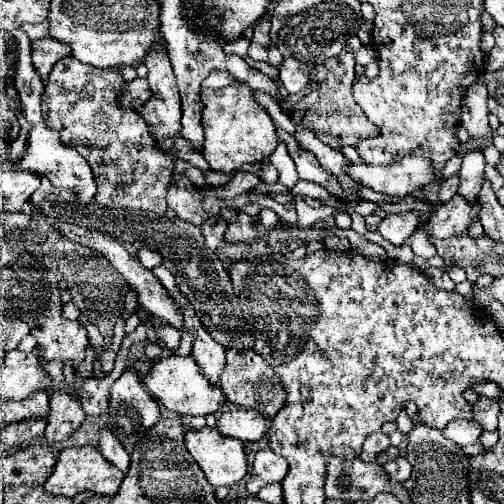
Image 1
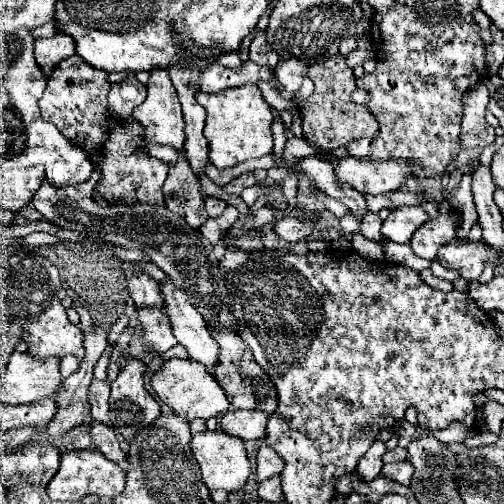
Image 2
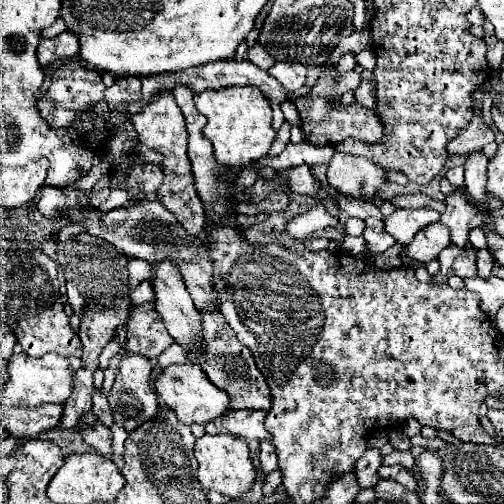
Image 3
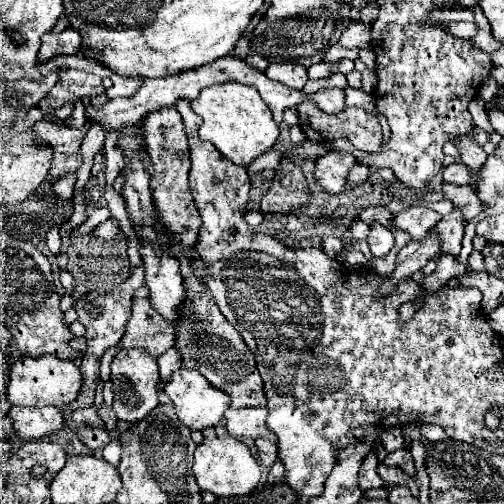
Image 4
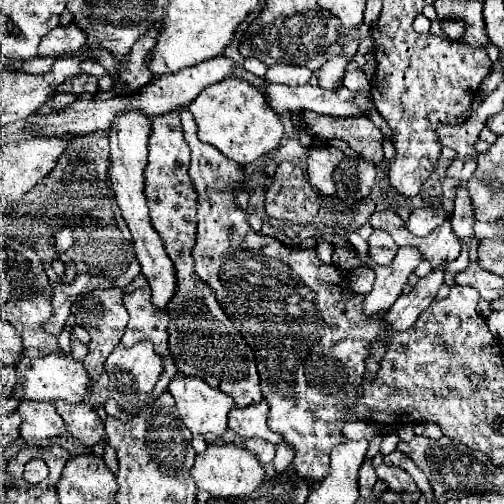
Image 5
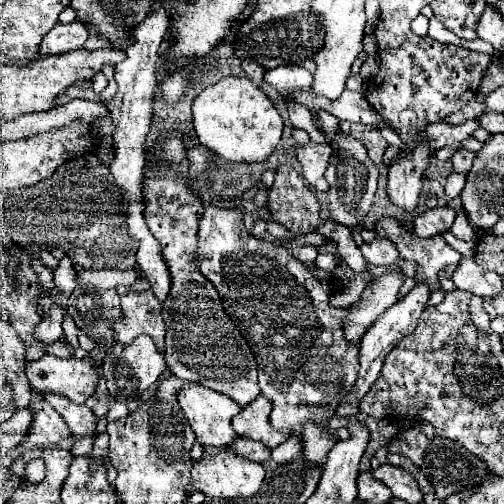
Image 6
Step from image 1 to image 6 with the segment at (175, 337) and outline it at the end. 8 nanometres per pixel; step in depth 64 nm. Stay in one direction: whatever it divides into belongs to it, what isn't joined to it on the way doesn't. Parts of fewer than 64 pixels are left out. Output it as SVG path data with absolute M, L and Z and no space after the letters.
M150 290L146 292L128 292L120 300L124 320L116 322L116 340L120 344L132 344L134 336L148 334L156 348L164 354L164 336L166 326L162 318L162 306Z

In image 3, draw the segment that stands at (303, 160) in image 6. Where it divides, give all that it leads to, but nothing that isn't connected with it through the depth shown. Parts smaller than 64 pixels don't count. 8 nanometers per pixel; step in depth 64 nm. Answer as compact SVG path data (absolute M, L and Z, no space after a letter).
M338 152L328 162L328 182L350 196L374 196L388 182L386 168L380 168L368 158L358 158Z

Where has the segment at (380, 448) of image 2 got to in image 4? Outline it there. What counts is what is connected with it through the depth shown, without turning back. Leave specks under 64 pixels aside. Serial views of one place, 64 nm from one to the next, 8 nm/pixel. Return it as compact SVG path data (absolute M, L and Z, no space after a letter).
M368 454L364 460L362 460L362 466L360 466L360 488L362 492L370 490L370 488L382 488L384 486L384 480L380 480L376 468L378 468L378 458L376 454Z

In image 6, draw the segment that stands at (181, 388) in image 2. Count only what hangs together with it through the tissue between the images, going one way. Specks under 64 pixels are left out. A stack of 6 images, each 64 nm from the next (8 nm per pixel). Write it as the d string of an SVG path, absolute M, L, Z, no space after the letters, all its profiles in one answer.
M190 384L182 388L176 398L196 438L204 446L228 446L234 438L238 438L230 420L240 406L228 396L212 392L200 384Z

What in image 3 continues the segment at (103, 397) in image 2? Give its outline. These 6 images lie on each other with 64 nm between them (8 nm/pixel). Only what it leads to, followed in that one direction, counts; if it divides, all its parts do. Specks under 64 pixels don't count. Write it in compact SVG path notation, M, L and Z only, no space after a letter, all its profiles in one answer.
M94 390L92 396L92 414L98 416L98 420L102 420L102 424L112 424L112 414L110 414L110 406L107 397L102 394L102 390Z

